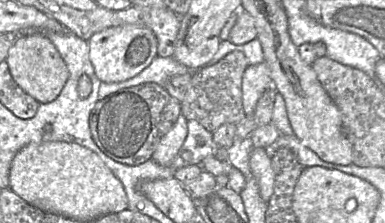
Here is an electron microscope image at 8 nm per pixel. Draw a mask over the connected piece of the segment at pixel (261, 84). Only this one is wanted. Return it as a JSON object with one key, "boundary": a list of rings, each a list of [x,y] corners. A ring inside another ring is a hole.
{"boundary":[[[265,61],[246,68],[242,77],[242,98],[247,116],[254,116],[259,99],[270,87],[273,87],[272,79]]]}

